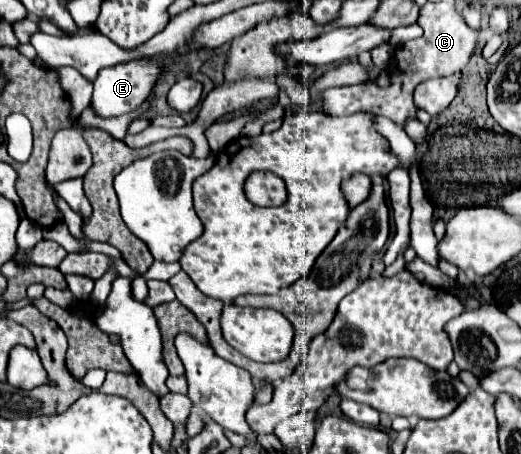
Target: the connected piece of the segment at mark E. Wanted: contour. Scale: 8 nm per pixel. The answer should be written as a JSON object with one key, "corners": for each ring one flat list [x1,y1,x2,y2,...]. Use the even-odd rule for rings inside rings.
{"corners":[[161,56,155,60,131,60,125,64,109,66,99,72,95,80,95,90,91,98,91,108,99,118,115,118,121,116,123,112,131,112,133,108,139,108,143,100,149,96,153,82,157,80,159,72,163,72,171,64,171,58]]}

